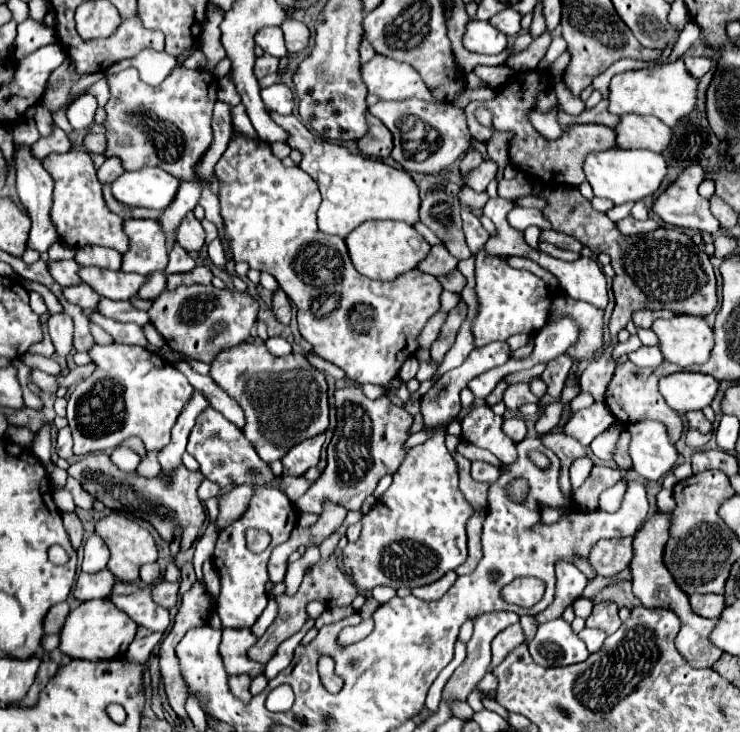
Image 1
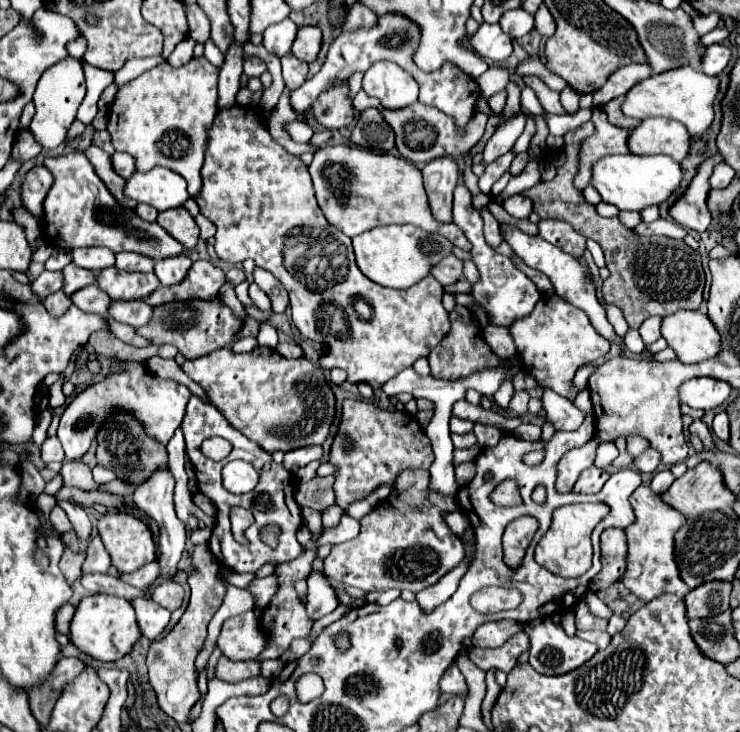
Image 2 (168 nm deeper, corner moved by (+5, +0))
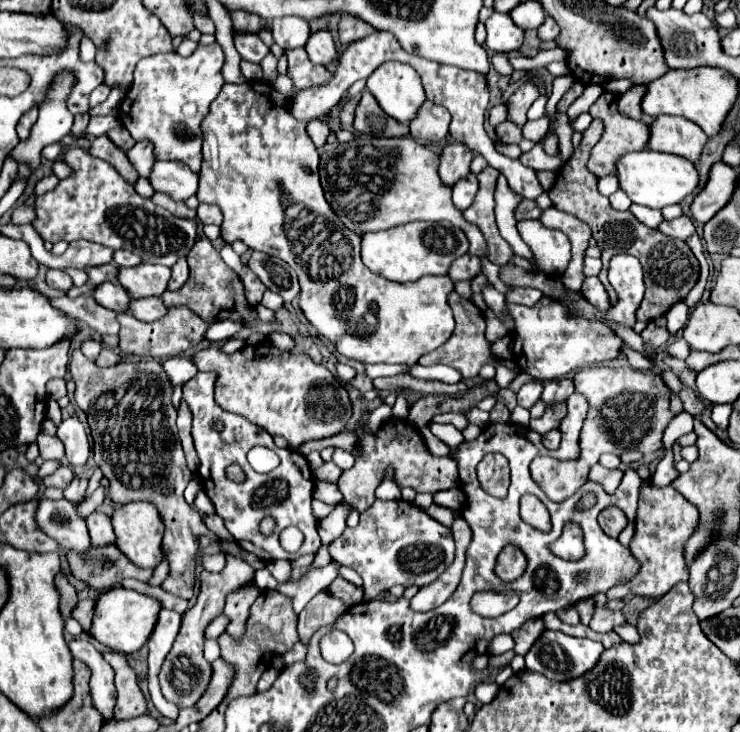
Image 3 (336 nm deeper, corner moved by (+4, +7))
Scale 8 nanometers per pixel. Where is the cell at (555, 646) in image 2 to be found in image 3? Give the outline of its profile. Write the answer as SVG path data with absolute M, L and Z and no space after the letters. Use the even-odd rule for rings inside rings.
M546 629L536 639L536 643L532 645L532 649L526 653L526 669L538 671L538 673L546 675L552 681L568 681L568 679L580 677L584 671L592 669L596 665L596 659L600 657L602 651L604 651L604 647L598 641L578 639L578 637L566 635L562 631L550 631L550 629Z

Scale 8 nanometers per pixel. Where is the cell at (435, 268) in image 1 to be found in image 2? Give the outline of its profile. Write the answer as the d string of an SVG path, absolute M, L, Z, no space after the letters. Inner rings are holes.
M447 256L443 262L439 262L431 274L443 284L443 286L451 286L455 284L461 276L463 276L463 262L459 262L459 258L455 256Z

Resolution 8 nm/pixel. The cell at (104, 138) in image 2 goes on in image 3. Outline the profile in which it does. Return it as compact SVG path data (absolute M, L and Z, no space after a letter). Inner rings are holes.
M118 125L118 127L114 127L112 131L108 131L106 133L108 137L110 137L110 141L114 143L114 145L118 145L122 151L128 151L134 143L132 143L132 137L128 135L128 131L124 131L124 127L122 125Z

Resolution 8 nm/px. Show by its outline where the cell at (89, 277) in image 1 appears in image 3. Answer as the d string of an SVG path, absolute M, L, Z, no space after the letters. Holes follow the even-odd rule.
M140 263L136 267L120 267L118 269L118 283L128 291L132 297L160 297L166 291L170 279L170 269L164 265L150 265Z

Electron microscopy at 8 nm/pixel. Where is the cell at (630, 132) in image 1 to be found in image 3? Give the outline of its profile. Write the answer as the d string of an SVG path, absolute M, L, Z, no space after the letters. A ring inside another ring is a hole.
M658 115L650 125L648 149L696 161L706 139L708 135L704 135L704 131L692 121L674 115Z

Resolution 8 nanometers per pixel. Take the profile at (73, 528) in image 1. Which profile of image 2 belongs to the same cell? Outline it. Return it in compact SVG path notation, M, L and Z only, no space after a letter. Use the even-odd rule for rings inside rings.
M65 548L65 554L63 554L61 562L59 562L59 568L61 568L61 572L63 572L69 586L73 586L75 580L81 576L83 558L85 558L85 554L75 554L69 548Z

